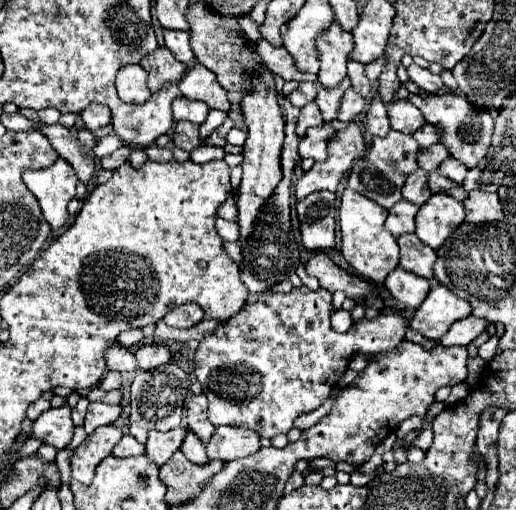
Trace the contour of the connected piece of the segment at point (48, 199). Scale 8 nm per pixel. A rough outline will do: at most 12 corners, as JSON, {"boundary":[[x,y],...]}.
{"boundary":[[57,158],[25,170],[23,182],[37,196],[53,230],[67,220],[77,174]]}

